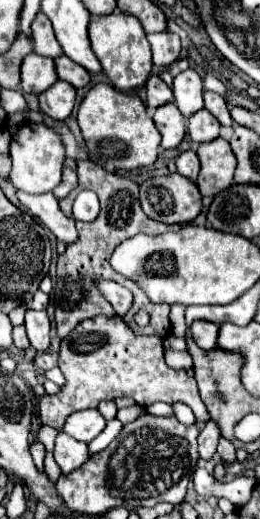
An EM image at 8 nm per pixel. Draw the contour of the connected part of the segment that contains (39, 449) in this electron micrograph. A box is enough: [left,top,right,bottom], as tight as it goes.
[30,442,46,472]

